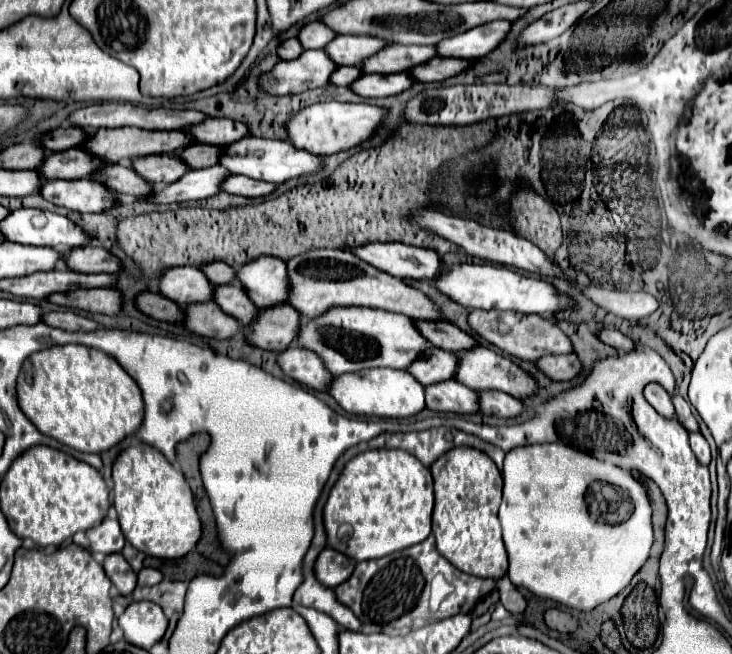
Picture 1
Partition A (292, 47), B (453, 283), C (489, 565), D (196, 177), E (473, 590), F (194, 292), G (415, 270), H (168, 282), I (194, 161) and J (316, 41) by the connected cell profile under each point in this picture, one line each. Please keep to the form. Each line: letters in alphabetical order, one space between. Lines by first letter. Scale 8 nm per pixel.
A
B
C
D
E
F H
G
I
J

